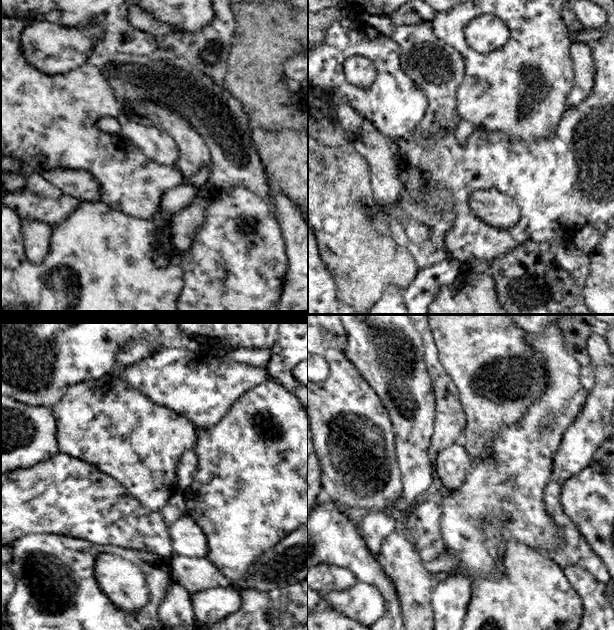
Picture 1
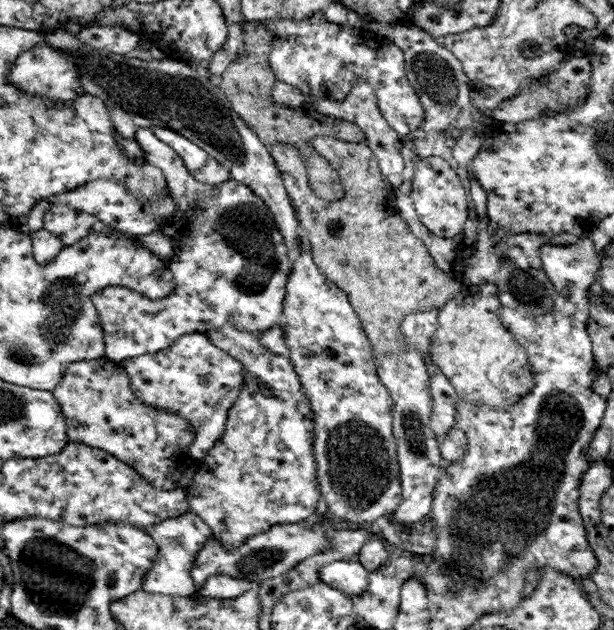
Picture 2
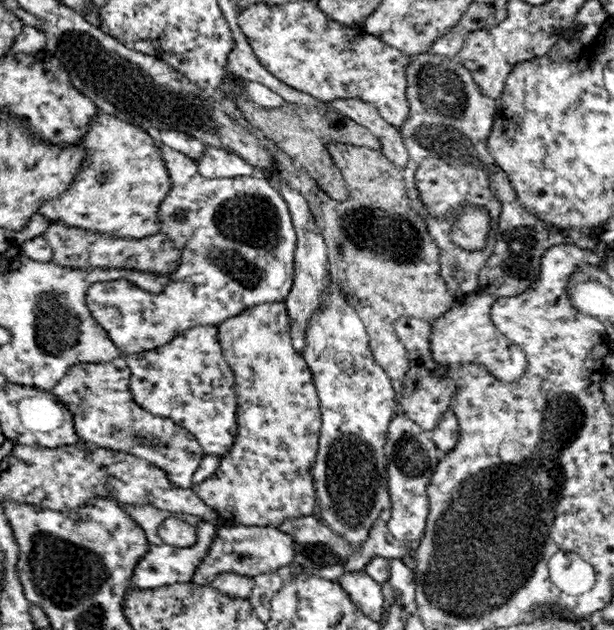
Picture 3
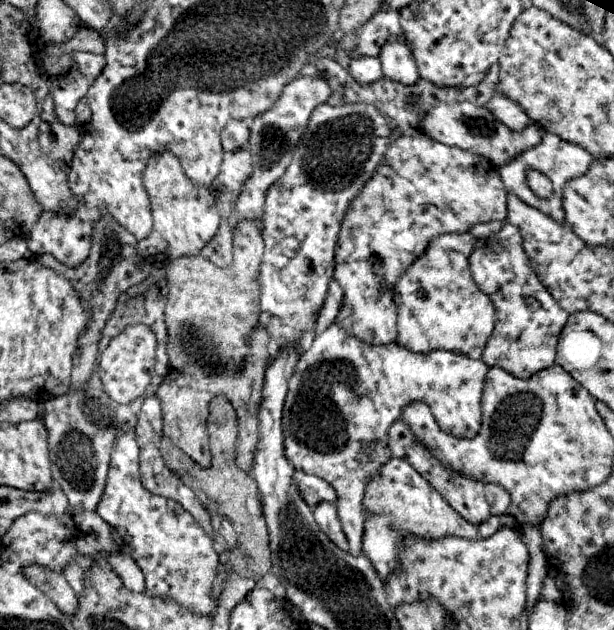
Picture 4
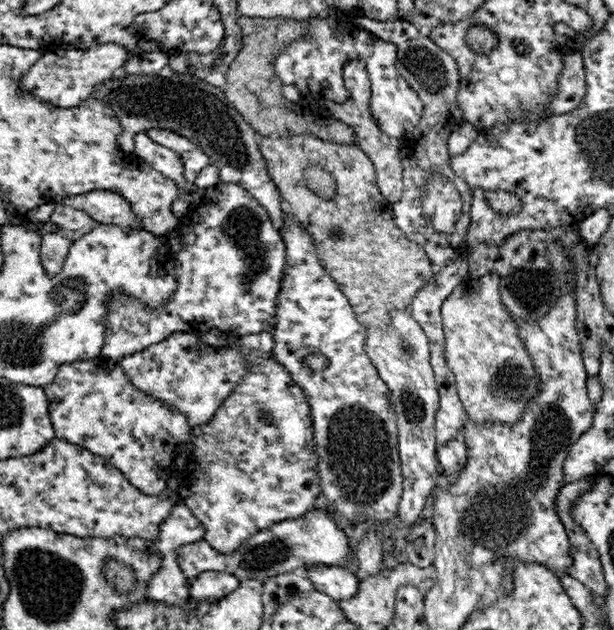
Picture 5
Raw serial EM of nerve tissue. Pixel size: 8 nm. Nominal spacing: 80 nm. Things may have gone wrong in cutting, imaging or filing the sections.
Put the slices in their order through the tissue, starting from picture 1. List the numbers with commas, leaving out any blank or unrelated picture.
1, 5, 2, 4, 3

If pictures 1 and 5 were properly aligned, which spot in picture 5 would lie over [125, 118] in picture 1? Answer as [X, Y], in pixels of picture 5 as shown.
[134, 138]

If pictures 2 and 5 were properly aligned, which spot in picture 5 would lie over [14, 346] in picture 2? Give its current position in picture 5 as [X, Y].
[14, 343]

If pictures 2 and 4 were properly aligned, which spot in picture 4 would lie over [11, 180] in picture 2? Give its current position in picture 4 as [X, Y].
[503, 575]

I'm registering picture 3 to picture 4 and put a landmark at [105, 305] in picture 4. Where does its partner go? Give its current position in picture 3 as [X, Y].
[495, 230]

